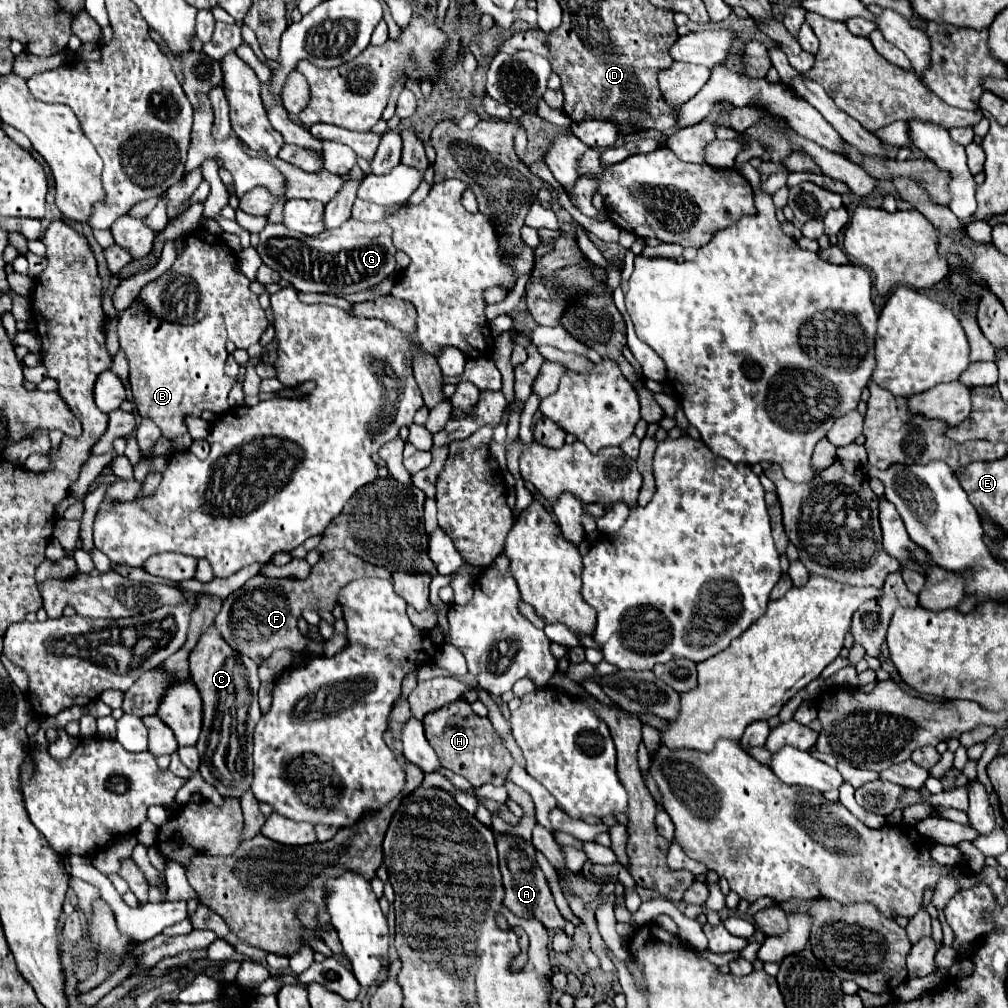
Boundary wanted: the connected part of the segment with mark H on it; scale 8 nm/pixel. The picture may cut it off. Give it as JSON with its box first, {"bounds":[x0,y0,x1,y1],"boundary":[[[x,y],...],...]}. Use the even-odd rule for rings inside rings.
{"bounds":[423,699,513,787],"boundary":[[[465,699],[435,709],[433,713],[429,713],[429,717],[423,719],[423,727],[425,727],[425,737],[435,749],[441,767],[455,771],[457,775],[463,775],[473,787],[481,787],[485,783],[503,785],[503,781],[507,779],[505,773],[513,765],[513,757],[499,743],[491,721],[487,717],[475,715]]]}

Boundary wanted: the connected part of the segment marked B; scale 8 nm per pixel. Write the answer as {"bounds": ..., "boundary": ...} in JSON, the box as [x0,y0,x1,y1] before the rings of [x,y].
{"bounds":[117,299,233,439],"boundary":[[[135,299],[119,315],[117,335],[119,335],[121,351],[125,351],[125,357],[129,363],[129,383],[131,383],[137,411],[141,417],[153,419],[163,431],[163,437],[173,439],[183,435],[187,431],[187,425],[185,425],[187,415],[199,417],[205,409],[211,409],[217,415],[223,415],[229,409],[227,395],[233,387],[233,381],[225,375],[225,361],[229,353],[225,349],[227,333],[221,317],[209,315],[197,325],[173,325],[171,321],[161,321],[161,317],[153,317],[149,309],[145,309],[145,303],[141,299]]]}

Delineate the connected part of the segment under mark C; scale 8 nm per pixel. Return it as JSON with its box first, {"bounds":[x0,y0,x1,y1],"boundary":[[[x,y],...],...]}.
{"bounds":[189,625,261,797],"boundary":[[[211,625],[197,641],[189,655],[189,671],[203,699],[203,731],[197,743],[201,753],[201,777],[221,795],[241,797],[251,787],[253,779],[253,729],[261,719],[257,691],[257,663],[223,641],[215,625]]]}

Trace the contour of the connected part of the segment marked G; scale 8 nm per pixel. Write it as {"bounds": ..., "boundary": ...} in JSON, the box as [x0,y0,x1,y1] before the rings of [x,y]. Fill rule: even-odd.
{"bounds":[257,219,395,295],"boundary":[[[349,219],[341,229],[323,231],[307,237],[287,229],[283,223],[267,223],[259,233],[257,253],[267,267],[277,271],[297,291],[317,291],[331,295],[351,295],[381,283],[395,269],[395,247],[391,243],[391,229],[385,223],[359,223]]]}

